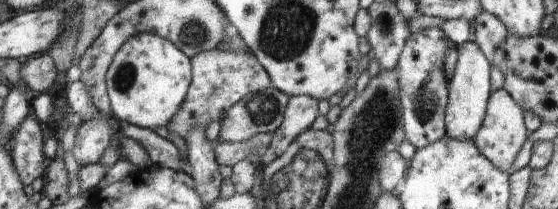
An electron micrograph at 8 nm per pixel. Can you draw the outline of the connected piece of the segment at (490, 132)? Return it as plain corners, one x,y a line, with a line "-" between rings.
504,88
491,93
483,127
480,127
479,133
472,141
484,156
487,156
497,168
500,168
500,171
508,171
508,173
512,171
512,163
518,151
522,149
522,145
526,143
528,130
527,125
524,125
525,117
523,108
515,102
515,99
512,99
508,91
504,91

